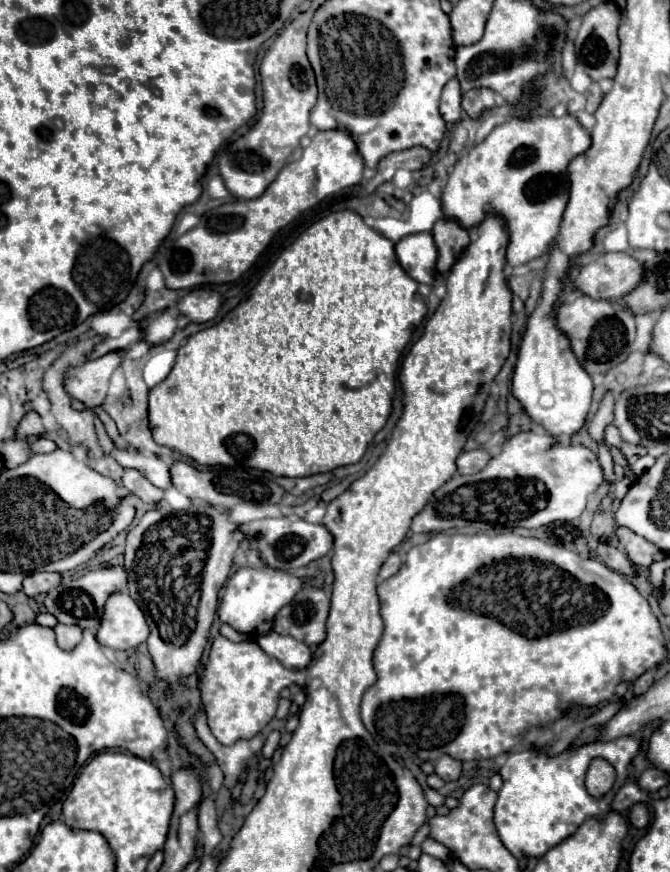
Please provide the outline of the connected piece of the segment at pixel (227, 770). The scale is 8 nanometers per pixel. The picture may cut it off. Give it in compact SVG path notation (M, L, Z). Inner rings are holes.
M200 710L196 713L195 729L200 740L202 738L201 741L205 741L205 746L212 752L217 764L223 774L225 774L225 784L227 784L229 788L235 786L237 776L239 776L241 770L245 768L247 760L249 760L251 756L255 756L255 754L261 750L263 742L265 742L265 738L259 734L259 736L255 736L253 740L239 740L239 742L235 742L235 744L231 746L221 745L207 725L205 710Z

